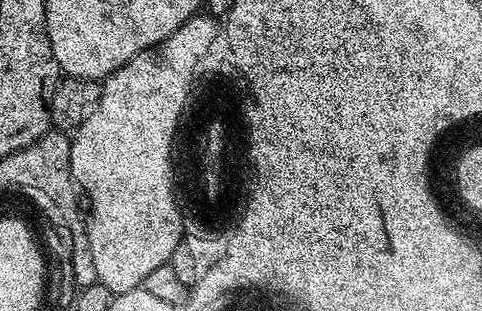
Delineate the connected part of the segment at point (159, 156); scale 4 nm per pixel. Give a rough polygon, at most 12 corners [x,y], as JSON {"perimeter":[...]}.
{"perimeter":[[212,16],[103,79],[72,138],[98,281],[169,265],[170,140]]}

